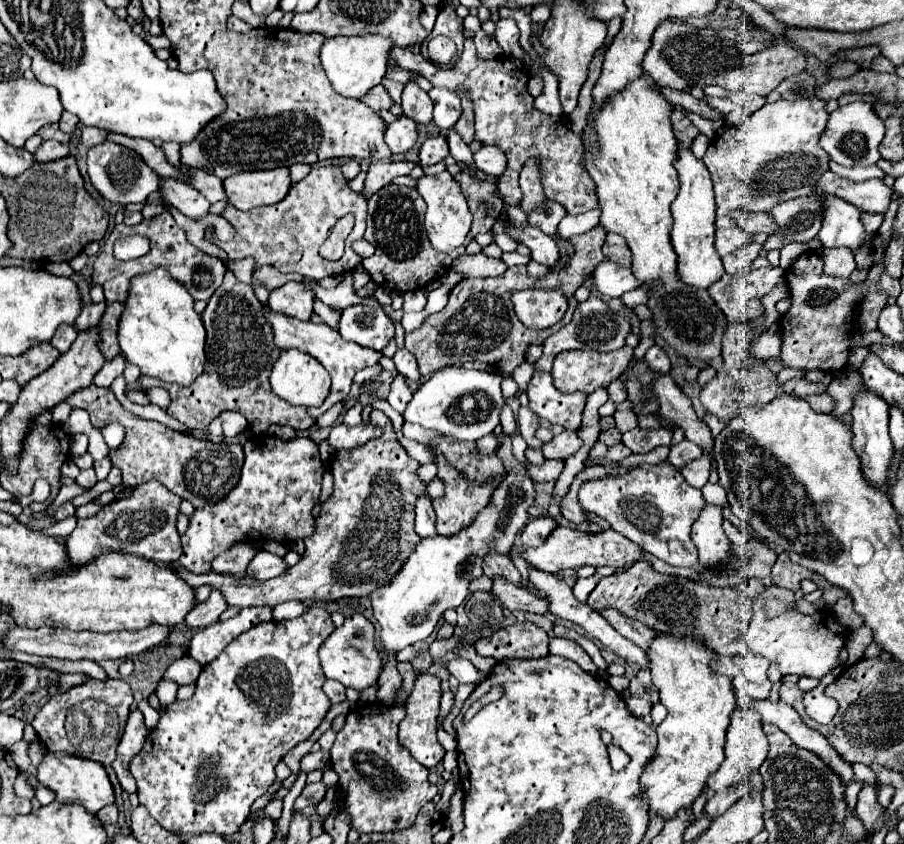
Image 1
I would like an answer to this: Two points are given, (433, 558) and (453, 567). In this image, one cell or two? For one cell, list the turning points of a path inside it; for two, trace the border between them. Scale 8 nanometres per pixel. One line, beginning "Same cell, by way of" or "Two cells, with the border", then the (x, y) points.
Same cell, by way of (443, 563)

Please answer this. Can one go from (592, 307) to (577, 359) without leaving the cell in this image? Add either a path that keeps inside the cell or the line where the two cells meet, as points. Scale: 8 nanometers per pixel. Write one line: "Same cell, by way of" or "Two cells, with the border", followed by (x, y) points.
Two cells, with the border (551, 373), (555, 356), (561, 352), (567, 350), (608, 352), (618, 350), (626, 345)

